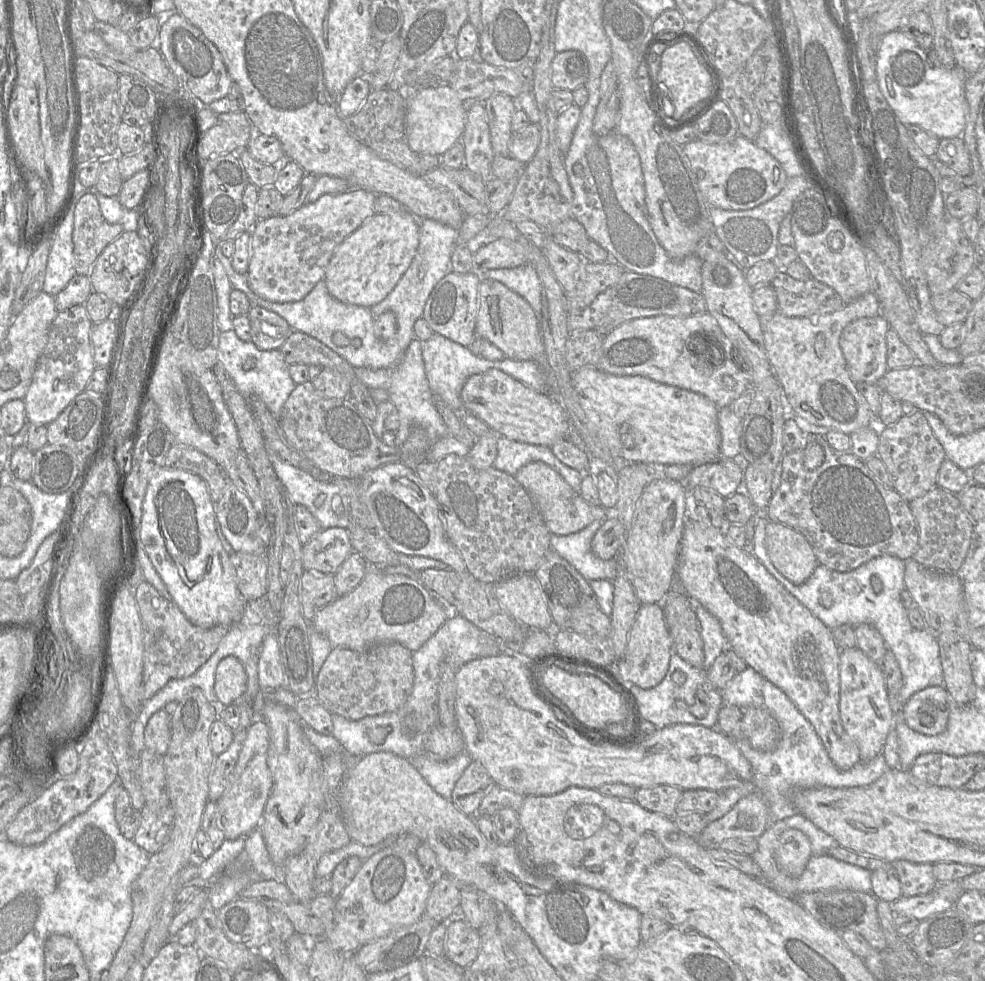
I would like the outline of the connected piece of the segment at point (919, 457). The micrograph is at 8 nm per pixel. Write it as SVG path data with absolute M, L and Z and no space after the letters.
M923 411L903 415L892 425L877 427L879 428L877 456L883 461L891 476L893 489L904 500L909 503L937 486L938 471L946 459L946 454Z

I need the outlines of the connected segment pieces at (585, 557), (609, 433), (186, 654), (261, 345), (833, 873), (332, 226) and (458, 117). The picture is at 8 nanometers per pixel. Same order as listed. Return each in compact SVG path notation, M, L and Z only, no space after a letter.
M595 520L578 532L569 535L550 535L550 548L572 565L587 581L614 580L623 567L617 557L602 560L591 551L592 539L603 521Z
M595 365L575 370L571 379L586 418L613 456L656 466L700 466L719 458L719 409L705 396L644 376L613 375Z
M147 581L135 588L135 598L143 627L143 704L170 680L193 675L216 651L230 626L201 628L194 625L172 601L163 597Z
M253 305L250 308L248 316L252 341L260 350L281 349L294 331L284 318L258 305Z
M828 854L812 855L803 874L797 878L789 877L777 891L795 897L803 892L825 889L872 893L871 871Z
M351 188L341 194L324 194L314 203L305 203L292 214L276 215L260 219L251 229L252 255L247 279L251 290L260 298L277 302L297 302L304 299L319 281L325 277L327 265L336 248L366 220L375 215L374 202L377 194Z
M449 84L431 85L411 91L411 96L406 101L406 141L411 150L419 155L432 154L441 158L456 141L461 140L466 115L462 100Z

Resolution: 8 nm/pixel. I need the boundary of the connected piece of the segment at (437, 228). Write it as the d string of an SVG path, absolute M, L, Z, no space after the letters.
M422 219L420 221L420 236L417 252L409 268L401 277L394 289L380 303L370 308L374 318L391 311L397 318L397 329L400 327L399 317L411 315L411 312L423 315L426 301L436 284L451 271L451 254L456 246L458 230L433 219Z

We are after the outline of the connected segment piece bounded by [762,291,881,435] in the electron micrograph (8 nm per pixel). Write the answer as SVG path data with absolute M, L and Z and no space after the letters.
M870 291L840 310L815 318L786 317L777 311L770 318L762 319L764 347L773 374L782 387L789 411L803 426L850 435L875 424L876 418L850 377L839 340L849 323L877 316L880 310L879 299Z

